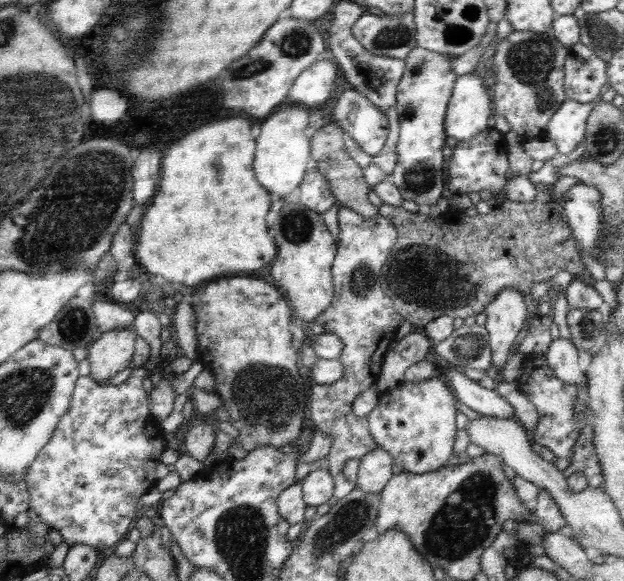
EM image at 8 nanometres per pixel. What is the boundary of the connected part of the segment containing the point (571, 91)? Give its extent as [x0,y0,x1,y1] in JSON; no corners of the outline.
[564,42,608,104]

